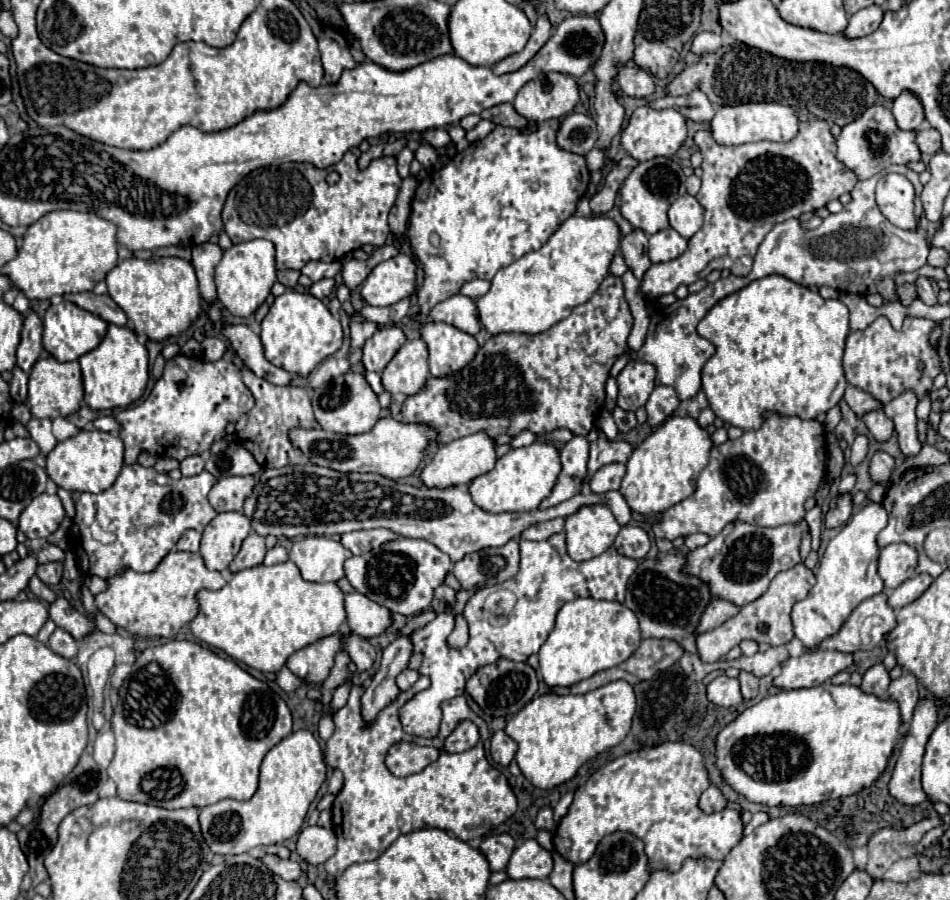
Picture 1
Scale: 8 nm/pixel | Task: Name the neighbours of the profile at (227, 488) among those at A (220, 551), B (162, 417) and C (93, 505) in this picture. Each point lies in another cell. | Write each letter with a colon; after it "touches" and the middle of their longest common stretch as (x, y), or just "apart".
A: touches (230, 511)
B: apart
C: touches (209, 501)

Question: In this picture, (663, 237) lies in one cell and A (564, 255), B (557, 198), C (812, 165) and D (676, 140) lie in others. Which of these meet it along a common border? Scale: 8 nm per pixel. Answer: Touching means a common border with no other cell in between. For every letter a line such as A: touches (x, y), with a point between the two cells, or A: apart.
A: apart
B: apart
C: touches (675, 257)
D: apart

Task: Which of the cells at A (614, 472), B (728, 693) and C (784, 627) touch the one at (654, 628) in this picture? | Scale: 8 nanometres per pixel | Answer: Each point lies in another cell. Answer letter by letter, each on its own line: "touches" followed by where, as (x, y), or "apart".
A: apart
B: apart
C: touches (695, 644)

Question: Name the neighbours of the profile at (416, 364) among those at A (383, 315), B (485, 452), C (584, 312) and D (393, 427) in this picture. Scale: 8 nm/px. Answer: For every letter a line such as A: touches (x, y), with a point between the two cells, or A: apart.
A: apart
B: apart
C: touches (420, 390)
D: apart

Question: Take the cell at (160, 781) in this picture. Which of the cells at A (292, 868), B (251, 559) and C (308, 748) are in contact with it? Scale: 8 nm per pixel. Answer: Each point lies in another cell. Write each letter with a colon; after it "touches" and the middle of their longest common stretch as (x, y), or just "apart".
A: apart
B: apart
C: touches (258, 778)

